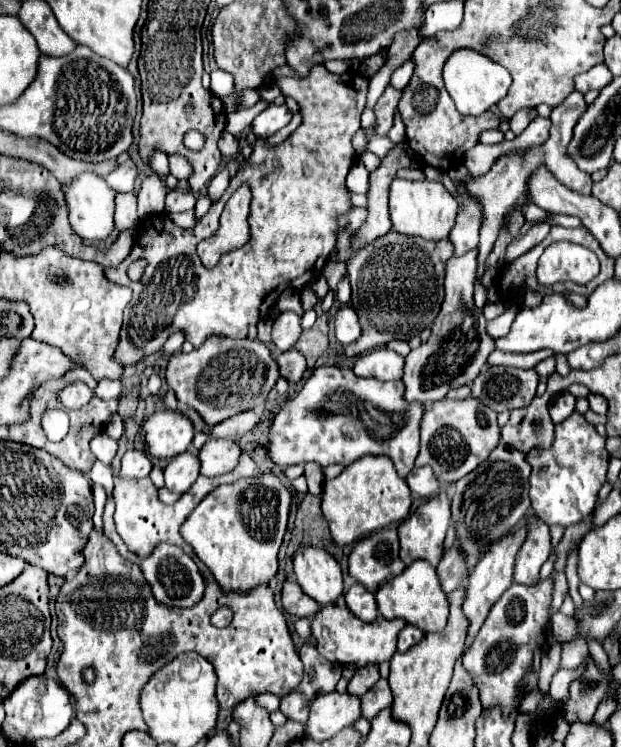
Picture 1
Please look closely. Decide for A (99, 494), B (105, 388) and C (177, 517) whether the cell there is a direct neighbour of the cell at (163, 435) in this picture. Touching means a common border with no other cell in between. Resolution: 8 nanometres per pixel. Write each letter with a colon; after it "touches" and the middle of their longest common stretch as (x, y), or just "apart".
A: apart
B: apart
C: apart

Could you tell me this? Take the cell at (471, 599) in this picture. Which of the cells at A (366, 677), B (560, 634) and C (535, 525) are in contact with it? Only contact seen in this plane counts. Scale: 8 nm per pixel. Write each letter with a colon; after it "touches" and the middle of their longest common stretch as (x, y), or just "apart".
A: apart
B: apart
C: touches (518, 550)

